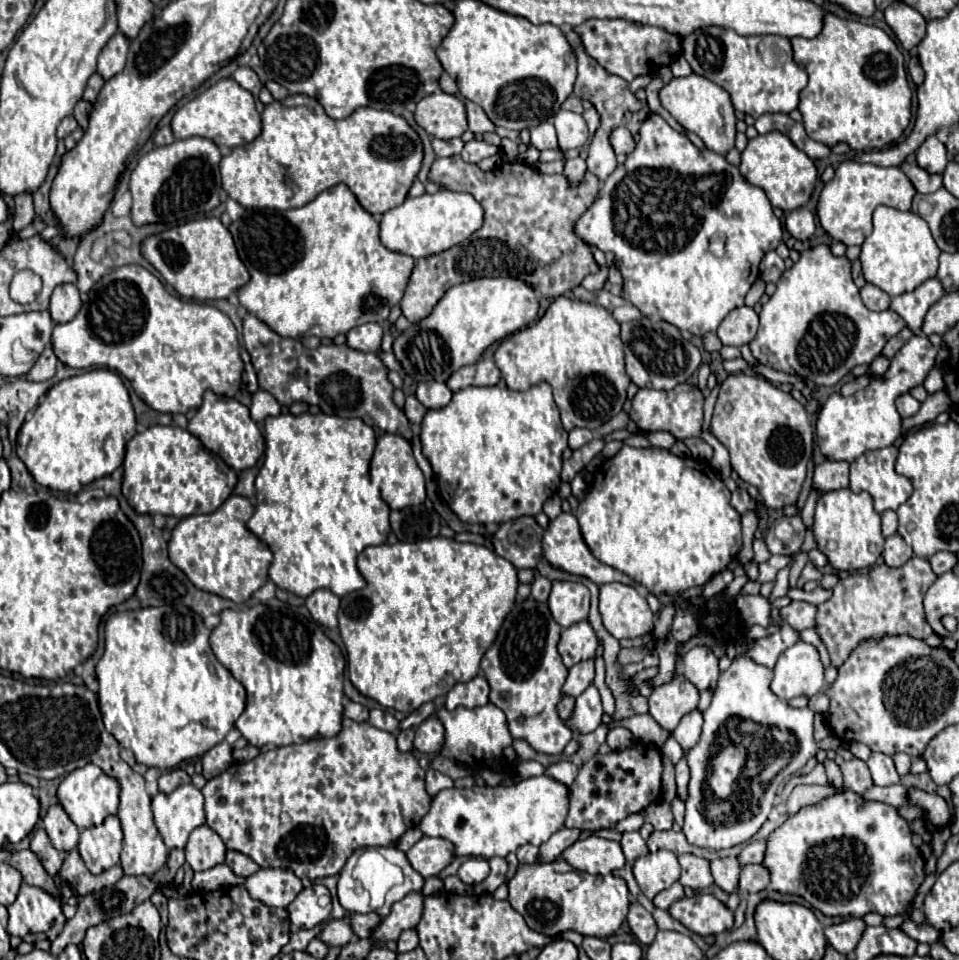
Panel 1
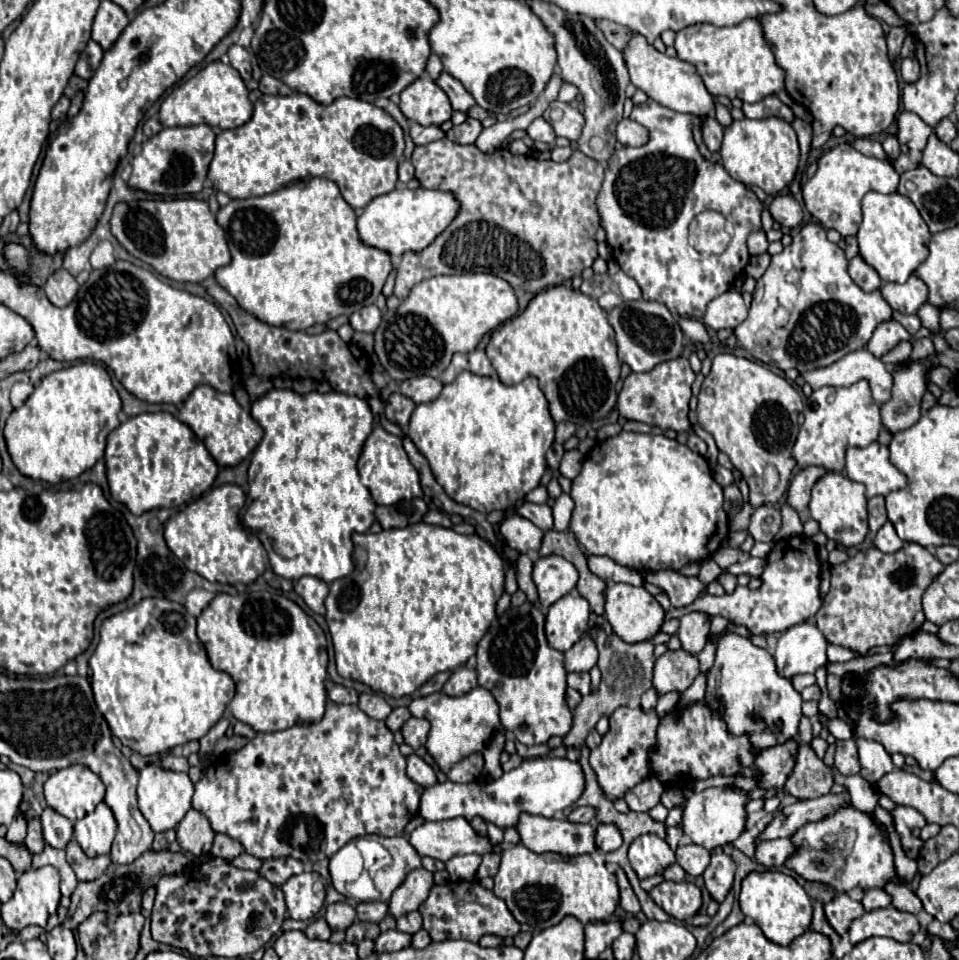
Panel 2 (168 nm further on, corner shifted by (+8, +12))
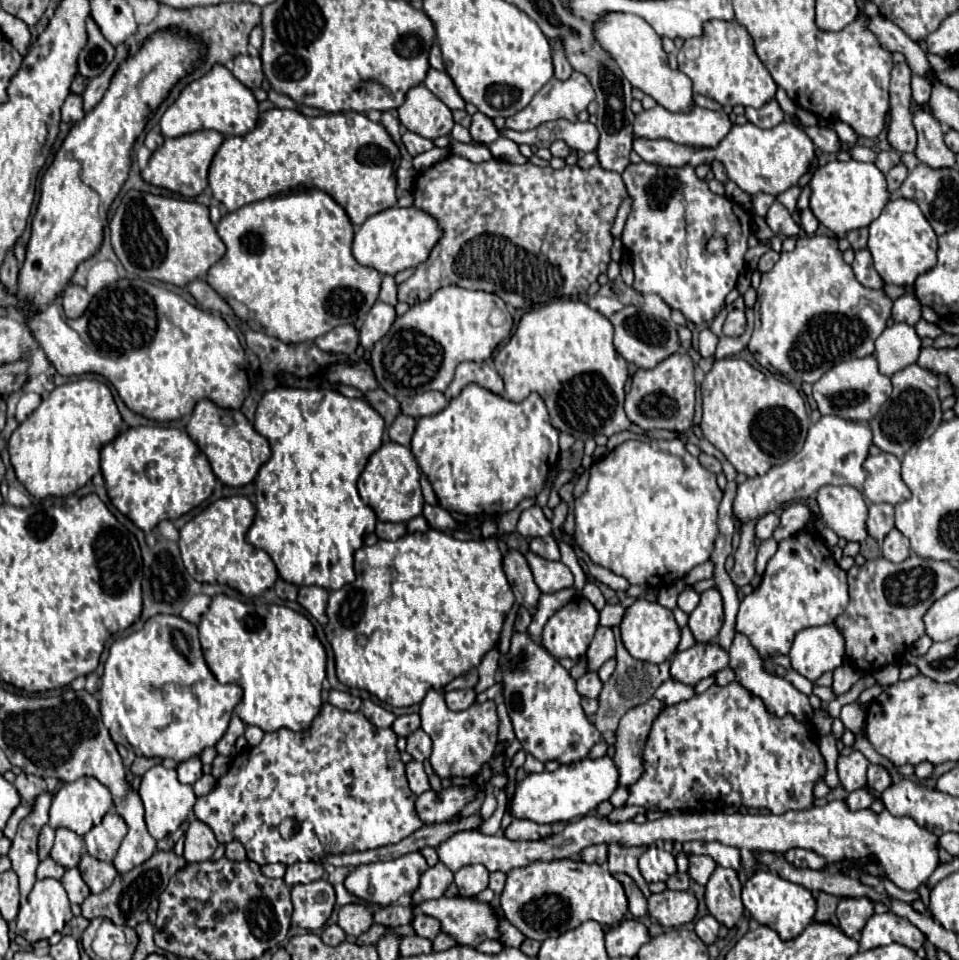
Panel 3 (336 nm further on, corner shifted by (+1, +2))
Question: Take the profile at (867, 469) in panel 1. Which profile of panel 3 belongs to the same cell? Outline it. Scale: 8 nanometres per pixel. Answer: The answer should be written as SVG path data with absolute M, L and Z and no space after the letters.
M879 453L865 459L863 469L867 471L867 479L863 485L863 495L867 501L897 505L911 497L909 487L901 479L899 467L899 459L891 453Z

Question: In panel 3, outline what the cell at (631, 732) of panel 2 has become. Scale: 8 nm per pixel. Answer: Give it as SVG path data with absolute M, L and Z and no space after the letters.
M651 697L647 703L633 707L623 715L617 727L613 763L619 771L619 787L631 787L643 775L643 747L651 731L651 723L659 717L663 703Z

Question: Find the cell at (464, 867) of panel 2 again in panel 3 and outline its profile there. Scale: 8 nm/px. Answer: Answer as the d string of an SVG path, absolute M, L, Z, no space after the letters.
M467 865L455 873L455 885L461 897L475 897L487 887L489 871L483 865Z

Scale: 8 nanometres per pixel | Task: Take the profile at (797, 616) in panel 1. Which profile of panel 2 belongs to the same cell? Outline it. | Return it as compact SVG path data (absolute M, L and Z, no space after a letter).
M794 535L794 537L788 537L788 539L776 541L772 551L766 557L766 567L764 567L764 571L760 575L760 581L762 581L762 585L756 591L752 591L748 587L736 587L734 593L724 593L720 597L706 593L706 595L698 597L690 607L667 611L664 620L680 619L686 613L692 612L692 609L696 609L696 611L710 613L712 617L720 615L720 617L736 623L736 625L744 625L744 627L750 629L752 635L770 635L770 633L786 631L790 627L798 625L798 623L804 623L806 619L814 617L816 611L822 607L822 597L820 597L820 559L818 559L816 543L806 535Z

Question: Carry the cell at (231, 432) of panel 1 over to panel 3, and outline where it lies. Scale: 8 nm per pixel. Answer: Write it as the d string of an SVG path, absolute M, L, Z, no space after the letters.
M203 399L195 405L193 415L187 423L187 433L207 455L217 479L229 487L243 487L251 483L261 465L267 463L271 457L269 441L255 431L255 427L245 419L241 411L223 409L209 399Z

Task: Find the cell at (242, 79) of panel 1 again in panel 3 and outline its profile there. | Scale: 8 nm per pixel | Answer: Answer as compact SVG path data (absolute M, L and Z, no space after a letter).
M237 55L235 57L235 67L233 75L251 91L261 87L263 81L263 69L261 69L261 59L251 57L251 55Z

